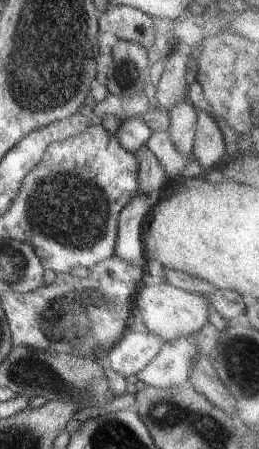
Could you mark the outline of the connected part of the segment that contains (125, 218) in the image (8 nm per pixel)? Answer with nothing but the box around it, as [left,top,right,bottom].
[114,193,150,263]

